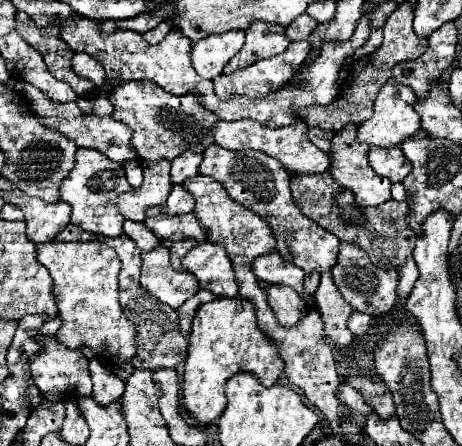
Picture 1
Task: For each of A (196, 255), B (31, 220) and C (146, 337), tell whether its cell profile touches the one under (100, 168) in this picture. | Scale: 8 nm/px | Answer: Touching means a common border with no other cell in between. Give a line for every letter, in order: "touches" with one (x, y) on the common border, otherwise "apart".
A: apart
B: touches (70, 207)
C: touches (111, 236)

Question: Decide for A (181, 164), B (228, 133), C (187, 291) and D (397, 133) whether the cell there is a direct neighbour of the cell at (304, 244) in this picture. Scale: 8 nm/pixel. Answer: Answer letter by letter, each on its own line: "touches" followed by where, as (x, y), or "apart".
A: touches (199, 163)
B: touches (257, 150)
C: apart
D: apart

